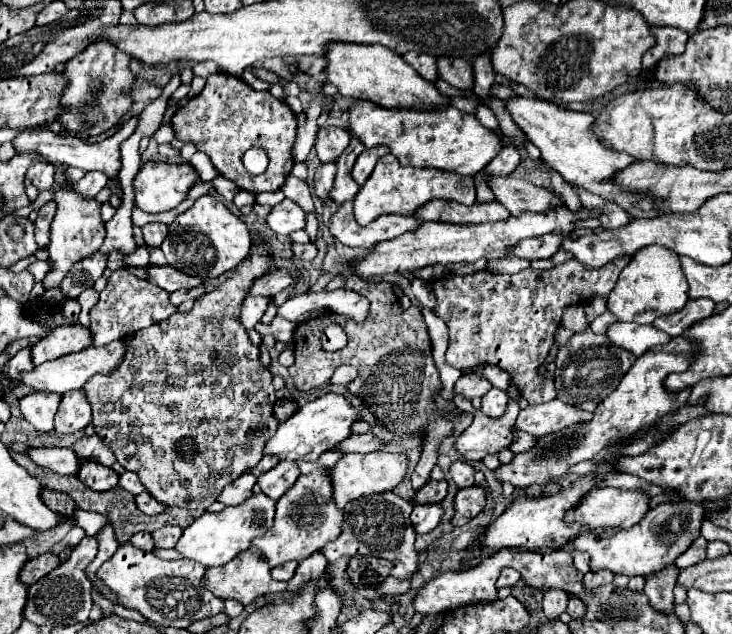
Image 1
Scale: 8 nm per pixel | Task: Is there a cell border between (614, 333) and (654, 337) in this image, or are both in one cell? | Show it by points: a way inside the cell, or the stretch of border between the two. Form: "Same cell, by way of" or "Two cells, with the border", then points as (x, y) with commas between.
Same cell, by way of (634, 338)

